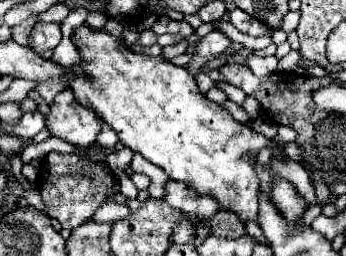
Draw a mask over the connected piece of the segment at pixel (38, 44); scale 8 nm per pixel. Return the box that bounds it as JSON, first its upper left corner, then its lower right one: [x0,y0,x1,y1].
[29,24,61,52]

